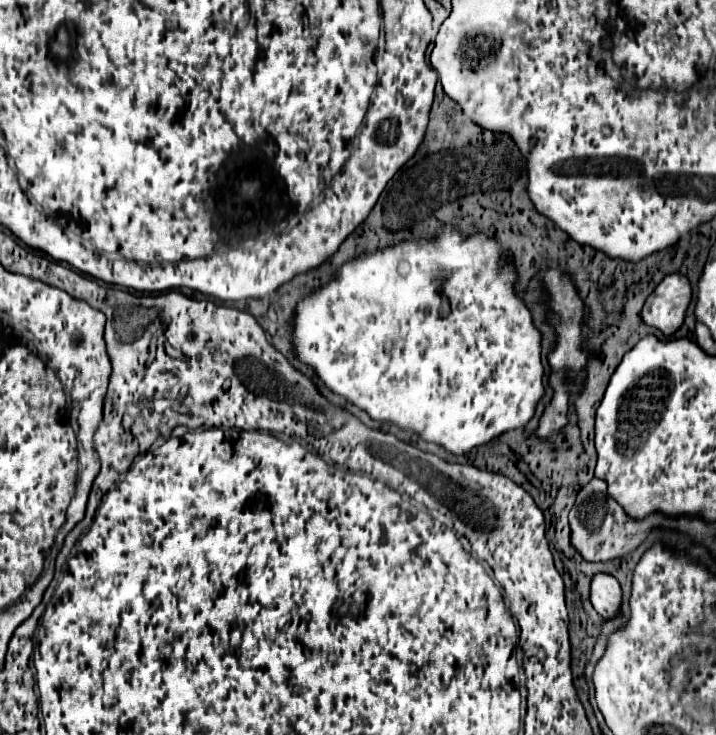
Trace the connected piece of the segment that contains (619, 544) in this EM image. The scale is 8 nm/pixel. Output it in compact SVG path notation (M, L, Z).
M601 479L589 481L577 495L577 501L569 513L571 523L571 545L579 551L579 555L587 561L611 561L621 559L627 553L633 553L653 529L663 529L659 525L661 515L651 515L645 521L633 521L625 515L621 505L607 495L607 485Z

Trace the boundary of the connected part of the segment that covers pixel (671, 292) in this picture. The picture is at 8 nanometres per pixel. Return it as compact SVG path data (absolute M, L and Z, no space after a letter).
M667 275L645 301L643 321L665 335L673 335L685 321L691 297L691 283L685 275Z

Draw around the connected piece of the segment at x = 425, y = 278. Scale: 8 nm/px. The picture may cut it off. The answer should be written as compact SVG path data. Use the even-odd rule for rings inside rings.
M445 225L443 233L435 241L425 239L411 239L405 243L399 243L395 247L381 249L371 255L361 255L353 259L351 263L345 263L341 267L339 277L313 291L309 297L305 297L295 311L293 319L293 343L299 353L299 359L313 365L317 369L317 375L321 381L337 395L343 395L351 399L357 407L365 409L373 419L377 421L391 421L399 425L401 429L409 429L419 433L425 441L439 443L447 451L461 455L471 451L477 445L483 445L491 441L493 437L523 427L535 413L537 401L543 397L543 365L541 365L541 333L535 329L529 309L523 305L521 299L513 293L513 281L517 277L517 271L513 263L505 265L503 271L499 271L499 243L495 239L489 239L485 235L475 237L463 237L455 231L453 225Z

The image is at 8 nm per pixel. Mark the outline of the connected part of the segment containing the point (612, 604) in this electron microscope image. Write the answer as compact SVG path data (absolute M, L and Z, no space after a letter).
M599 573L591 581L591 603L603 619L615 619L621 611L621 587L615 577Z

